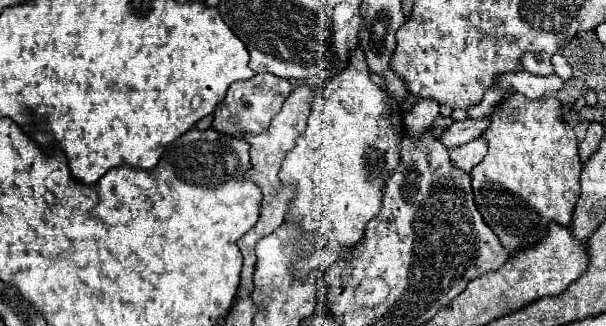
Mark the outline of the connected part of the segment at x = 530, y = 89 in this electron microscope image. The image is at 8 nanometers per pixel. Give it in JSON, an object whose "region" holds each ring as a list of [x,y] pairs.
{"region":[[[519,71],[519,73],[505,73],[503,77],[499,77],[497,85],[493,89],[489,89],[483,95],[483,101],[471,109],[467,109],[467,117],[469,119],[481,119],[481,117],[489,117],[491,109],[499,103],[501,97],[505,97],[505,93],[509,91],[519,91],[525,97],[531,99],[539,99],[545,95],[551,95],[555,91],[559,91],[563,87],[563,81],[559,81],[557,75],[551,77],[537,77],[533,73],[527,71]]]}

